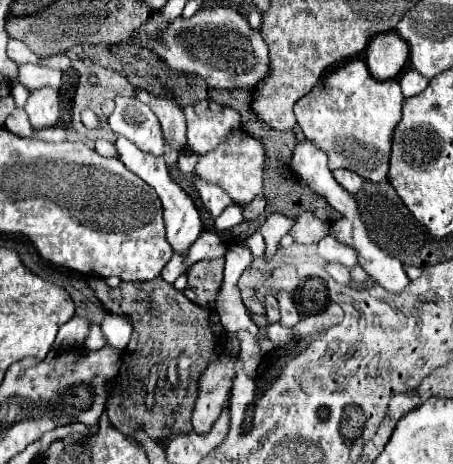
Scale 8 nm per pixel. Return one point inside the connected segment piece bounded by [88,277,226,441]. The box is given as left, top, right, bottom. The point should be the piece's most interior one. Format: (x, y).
(167, 327)

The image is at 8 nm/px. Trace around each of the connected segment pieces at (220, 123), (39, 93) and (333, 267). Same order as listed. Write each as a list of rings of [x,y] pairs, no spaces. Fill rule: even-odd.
[[[200,101],[184,107],[188,147],[194,153],[208,153],[216,149],[232,129],[240,127],[240,115],[216,101]]]
[[[52,87],[32,91],[26,105],[24,105],[24,111],[28,113],[30,123],[36,131],[52,127],[58,121],[58,115],[60,115],[58,91],[52,89]]]
[[[326,263],[326,271],[328,271],[330,277],[334,277],[340,285],[352,285],[350,271],[348,271],[342,263]]]

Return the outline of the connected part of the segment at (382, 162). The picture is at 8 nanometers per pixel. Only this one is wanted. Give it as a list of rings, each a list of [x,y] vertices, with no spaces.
[[[352,59],[324,75],[314,89],[294,105],[294,115],[304,137],[328,155],[330,171],[350,169],[370,183],[380,183],[388,175],[392,129],[400,123],[402,103],[404,95],[396,79],[378,81],[370,75],[364,61]]]

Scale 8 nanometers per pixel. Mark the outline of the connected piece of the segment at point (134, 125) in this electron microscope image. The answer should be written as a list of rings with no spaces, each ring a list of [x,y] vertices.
[[[134,95],[132,97],[116,97],[116,107],[112,115],[108,117],[108,125],[114,133],[128,137],[132,143],[136,143],[140,149],[152,155],[162,155],[164,153],[164,137],[160,123],[156,115],[138,101]]]

